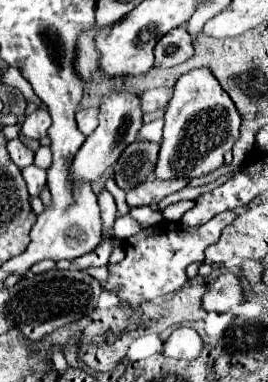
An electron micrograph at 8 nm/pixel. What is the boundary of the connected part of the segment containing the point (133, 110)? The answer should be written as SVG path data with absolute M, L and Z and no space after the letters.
M113 92L103 98L101 110L99 110L99 126L91 136L87 136L85 144L77 150L71 168L69 168L69 186L81 186L81 184L93 184L99 180L111 166L115 166L121 152L137 140L137 132L143 126L143 112L139 110L139 94L129 92Z

